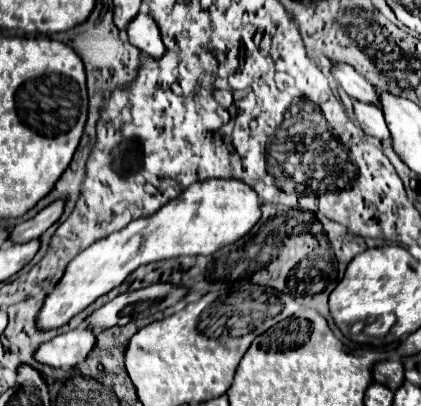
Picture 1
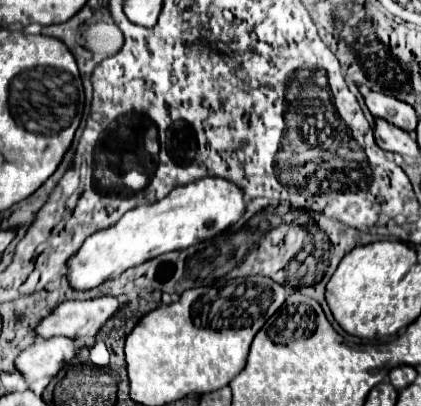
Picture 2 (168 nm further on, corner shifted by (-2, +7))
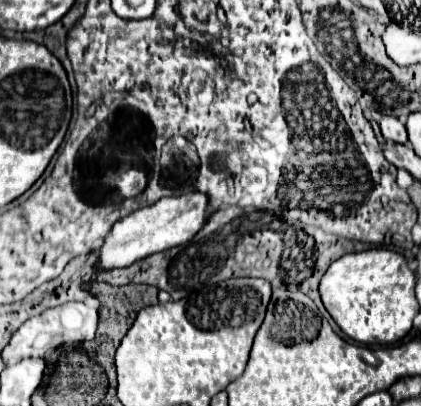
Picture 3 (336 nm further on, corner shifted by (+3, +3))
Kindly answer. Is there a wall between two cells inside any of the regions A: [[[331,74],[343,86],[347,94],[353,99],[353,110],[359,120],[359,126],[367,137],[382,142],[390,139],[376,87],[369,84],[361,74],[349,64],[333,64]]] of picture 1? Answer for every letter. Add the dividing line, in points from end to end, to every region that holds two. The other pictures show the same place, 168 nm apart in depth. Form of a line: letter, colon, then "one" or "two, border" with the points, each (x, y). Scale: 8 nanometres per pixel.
A: two, border (354, 99), (372, 103), (379, 107)

